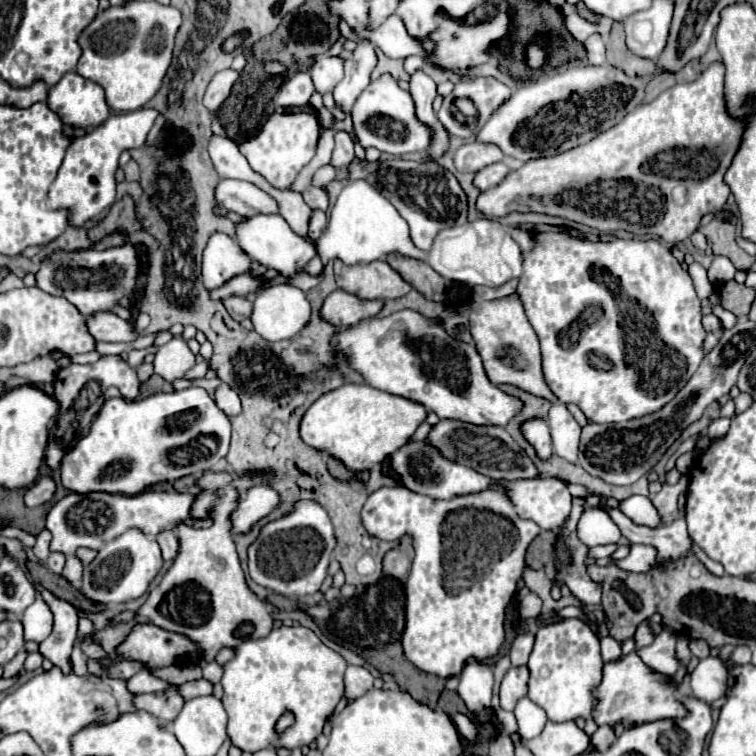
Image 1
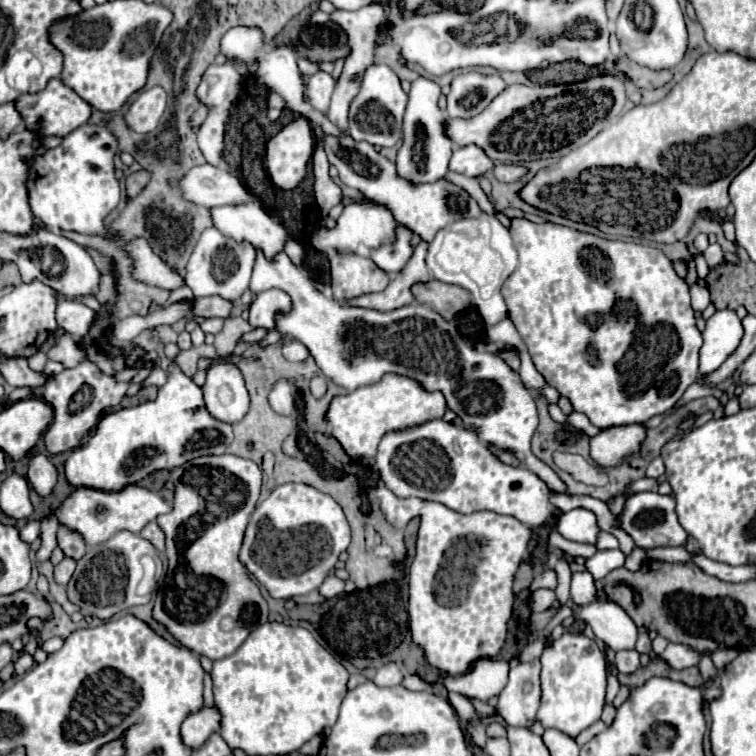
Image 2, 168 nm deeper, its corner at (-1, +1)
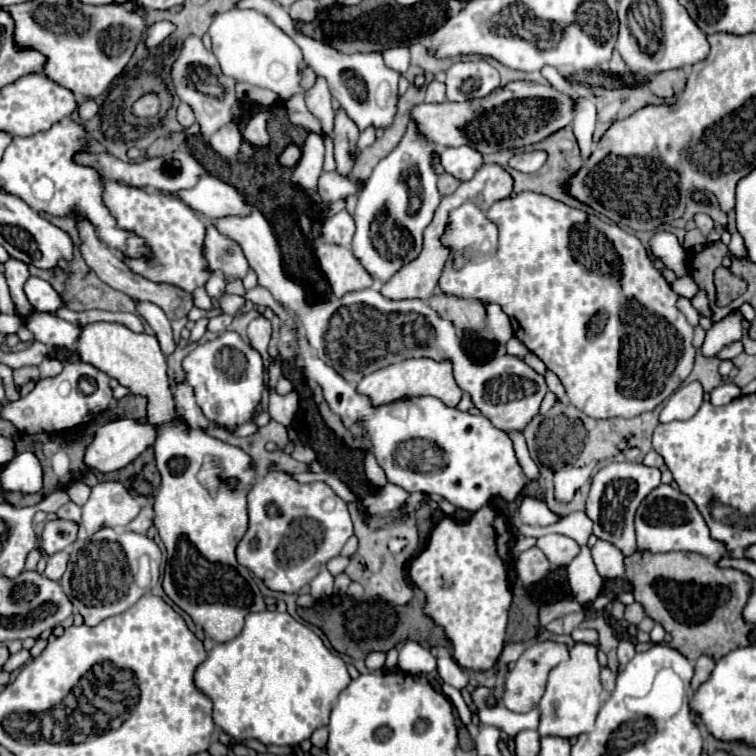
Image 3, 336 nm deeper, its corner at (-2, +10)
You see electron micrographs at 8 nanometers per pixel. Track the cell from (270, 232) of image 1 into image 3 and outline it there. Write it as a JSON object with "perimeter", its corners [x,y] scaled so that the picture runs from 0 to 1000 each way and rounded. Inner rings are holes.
{"perimeter":[[[282,231],[266,234],[255,250],[245,250],[234,258],[274,290],[292,290],[306,284],[327,287],[332,279],[337,279],[337,274],[329,271],[308,245]]]}

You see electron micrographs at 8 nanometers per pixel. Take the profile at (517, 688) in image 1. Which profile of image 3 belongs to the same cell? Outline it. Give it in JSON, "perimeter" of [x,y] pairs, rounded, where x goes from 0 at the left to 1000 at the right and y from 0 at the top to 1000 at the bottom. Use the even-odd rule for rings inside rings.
{"perimeter":[[[718,848],[718,851],[705,851],[700,853],[692,866],[684,872],[679,888],[673,890],[671,901],[668,901],[668,917],[665,917],[665,930],[668,935],[673,935],[681,943],[697,943],[702,938],[708,938],[721,917],[721,903],[724,903],[724,893],[726,888],[747,874],[750,869],[750,853],[745,851],[731,851],[731,848]]]}

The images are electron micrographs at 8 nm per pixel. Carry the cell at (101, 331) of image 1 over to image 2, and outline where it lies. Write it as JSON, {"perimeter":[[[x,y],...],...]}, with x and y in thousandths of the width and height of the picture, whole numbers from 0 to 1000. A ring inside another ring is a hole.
{"perimeter":[[[79,397],[74,402],[77,431],[82,431],[98,447],[111,447],[122,431],[122,423],[124,423],[124,410],[119,410],[106,399]]]}

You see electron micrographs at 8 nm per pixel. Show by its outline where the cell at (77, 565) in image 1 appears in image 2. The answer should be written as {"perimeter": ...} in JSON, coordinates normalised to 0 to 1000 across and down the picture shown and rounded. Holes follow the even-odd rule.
{"perimeter":[[[85,738],[79,746],[71,749],[71,767],[74,767],[77,772],[85,775],[85,772],[95,765],[98,751],[101,751],[101,741],[95,741],[95,738]]]}

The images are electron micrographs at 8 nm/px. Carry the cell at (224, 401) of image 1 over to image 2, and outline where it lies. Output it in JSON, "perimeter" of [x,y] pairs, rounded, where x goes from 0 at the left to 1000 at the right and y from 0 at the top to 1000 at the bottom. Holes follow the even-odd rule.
{"perimeter":[[[288,479],[275,487],[267,521],[272,542],[286,556],[302,561],[317,558],[331,537],[323,497],[317,495],[317,487],[304,479]]]}

